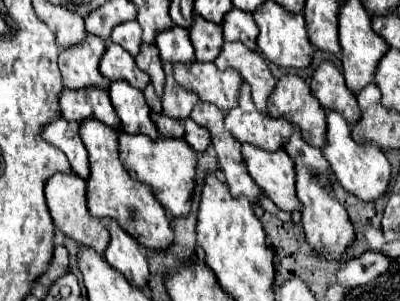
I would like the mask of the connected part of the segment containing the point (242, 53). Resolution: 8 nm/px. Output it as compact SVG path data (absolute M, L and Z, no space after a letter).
M225 42L215 60L215 66L219 70L225 70L227 66L235 68L241 74L241 78L251 84L251 96L255 108L259 112L267 112L265 104L277 80L269 72L269 66L259 52L245 48L243 42Z

